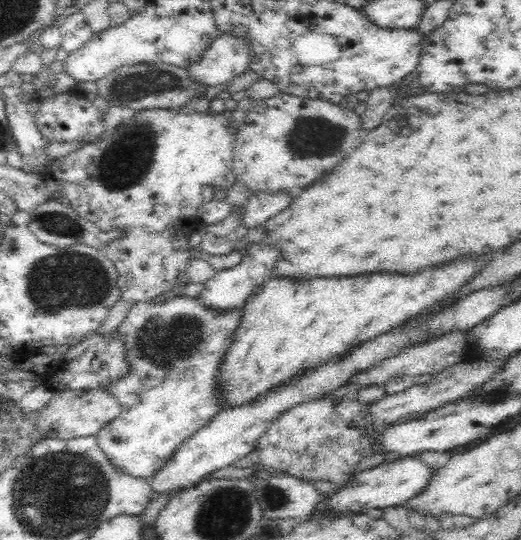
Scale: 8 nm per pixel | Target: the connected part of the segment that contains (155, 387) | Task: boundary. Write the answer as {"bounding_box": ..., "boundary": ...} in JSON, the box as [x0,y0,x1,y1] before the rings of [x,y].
{"bounding_box":[96,295,243,479],"boundary":[[[176,295],[168,299],[160,300],[158,302],[136,302],[128,309],[125,317],[121,323],[113,331],[113,337],[117,337],[125,347],[124,358],[126,358],[126,364],[128,369],[115,380],[110,380],[104,387],[105,391],[112,394],[112,397],[120,404],[120,413],[117,413],[112,421],[105,423],[102,429],[98,430],[96,439],[98,446],[104,450],[106,456],[114,466],[118,469],[124,470],[128,475],[134,477],[142,477],[151,479],[164,465],[166,465],[168,459],[176,453],[176,450],[186,441],[193,433],[196,433],[200,428],[203,428],[219,411],[225,410],[226,400],[222,398],[222,392],[220,392],[220,378],[218,378],[218,369],[225,363],[228,356],[228,349],[233,341],[234,333],[236,329],[240,327],[240,319],[242,319],[243,306],[236,306],[229,310],[222,310],[218,308],[212,308],[212,306],[206,306],[204,302],[200,302],[200,298],[191,296]]]}

